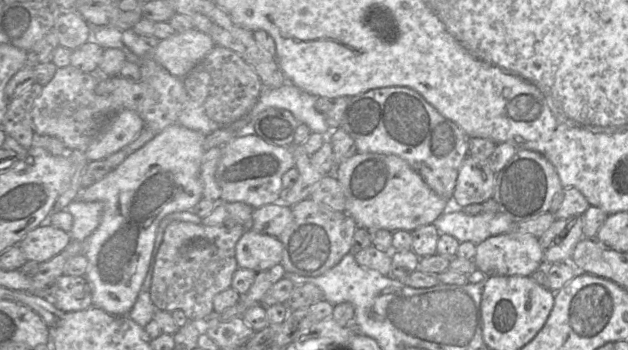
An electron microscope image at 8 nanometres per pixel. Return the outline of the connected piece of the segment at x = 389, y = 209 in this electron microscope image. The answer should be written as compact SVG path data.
M356 153L336 166L335 177L346 196L345 212L354 219L357 228L412 232L423 225L433 224L443 214L447 204L447 200L437 195L406 161L392 154Z

